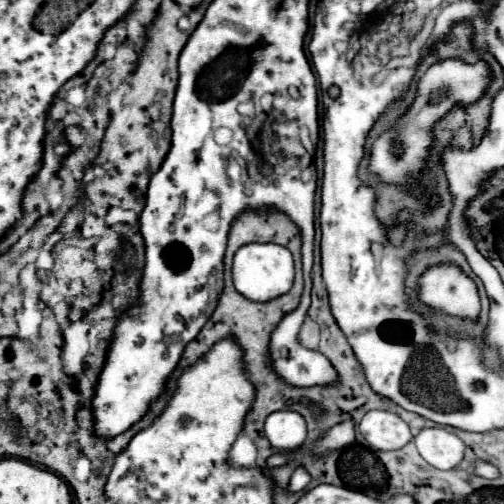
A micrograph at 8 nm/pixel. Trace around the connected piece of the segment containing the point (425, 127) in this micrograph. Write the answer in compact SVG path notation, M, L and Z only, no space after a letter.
M443 60L427 70L427 74L419 80L419 96L409 108L405 116L399 118L397 128L385 132L375 140L371 148L369 170L381 176L385 182L403 184L411 180L423 166L425 158L431 150L431 128L433 124L455 104L469 104L481 98L485 88L489 86L489 70L485 62L465 64L461 60Z

